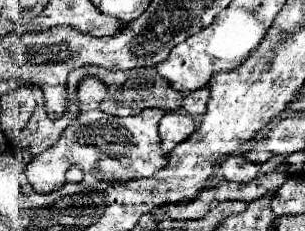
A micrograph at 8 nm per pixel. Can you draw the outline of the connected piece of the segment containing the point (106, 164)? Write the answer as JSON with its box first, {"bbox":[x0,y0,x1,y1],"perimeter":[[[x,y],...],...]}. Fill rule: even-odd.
{"bbox":[27,77,169,193],"perimeter":[[[87,77],[75,91],[79,99],[81,113],[73,121],[71,127],[65,129],[63,137],[55,147],[45,149],[43,153],[35,155],[33,161],[27,165],[29,183],[39,193],[49,193],[65,183],[65,173],[69,167],[77,165],[85,173],[105,173],[105,175],[123,175],[123,177],[149,177],[161,167],[165,167],[169,153],[161,151],[159,147],[159,131],[157,125],[165,111],[145,109],[135,117],[113,117],[99,111],[99,103],[105,97],[107,87],[93,77]],[[145,143],[145,149],[143,149]],[[111,151],[111,153],[105,153]]]}

